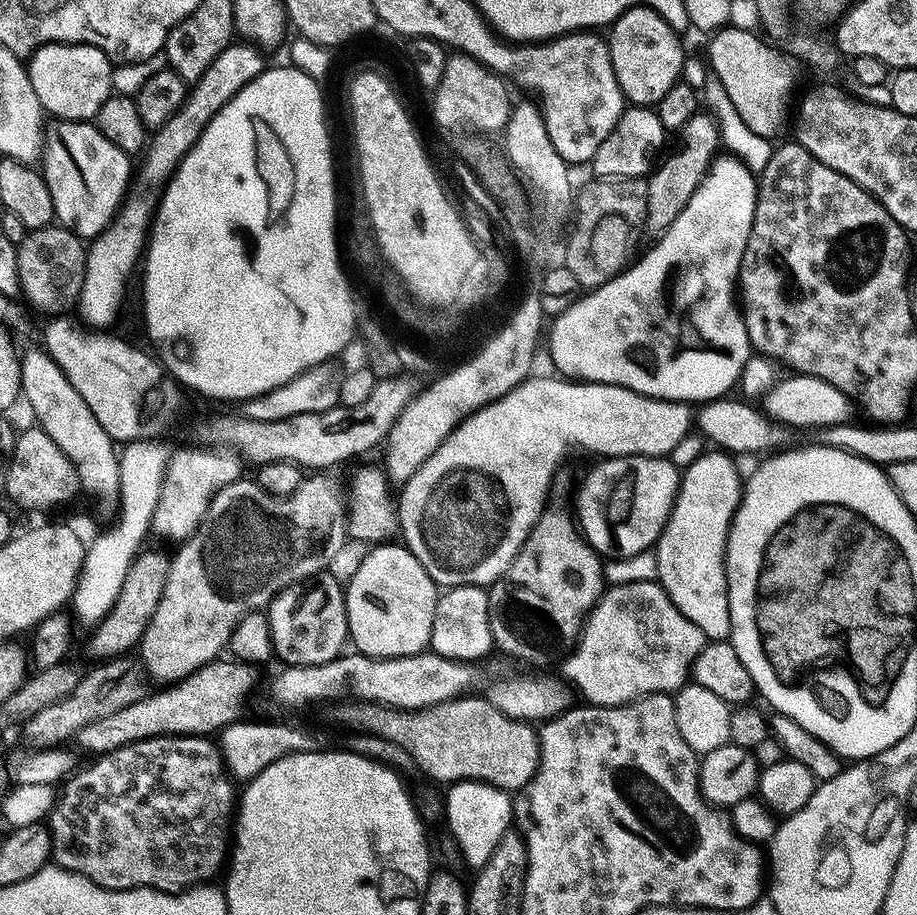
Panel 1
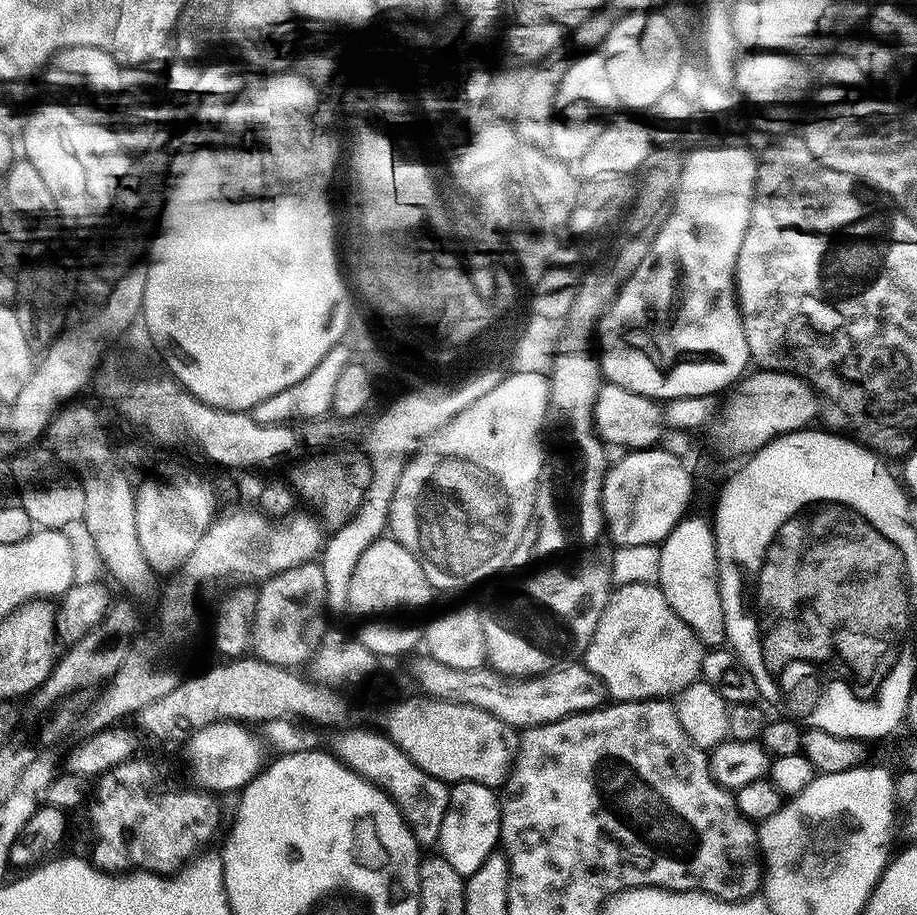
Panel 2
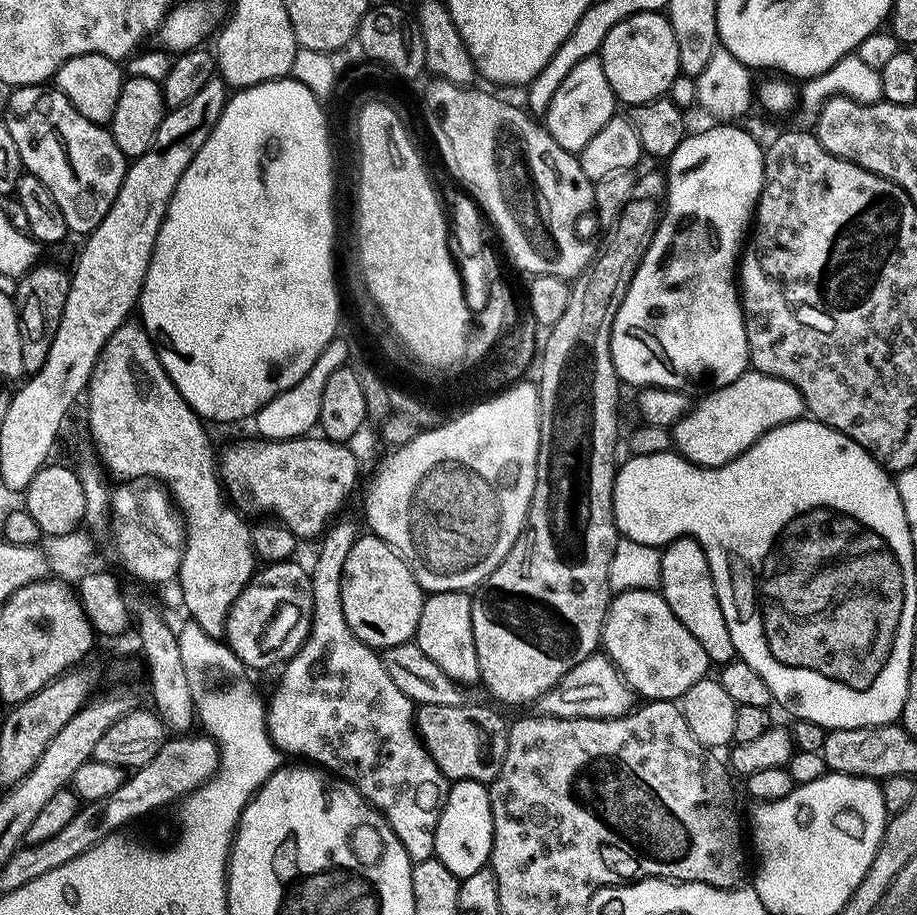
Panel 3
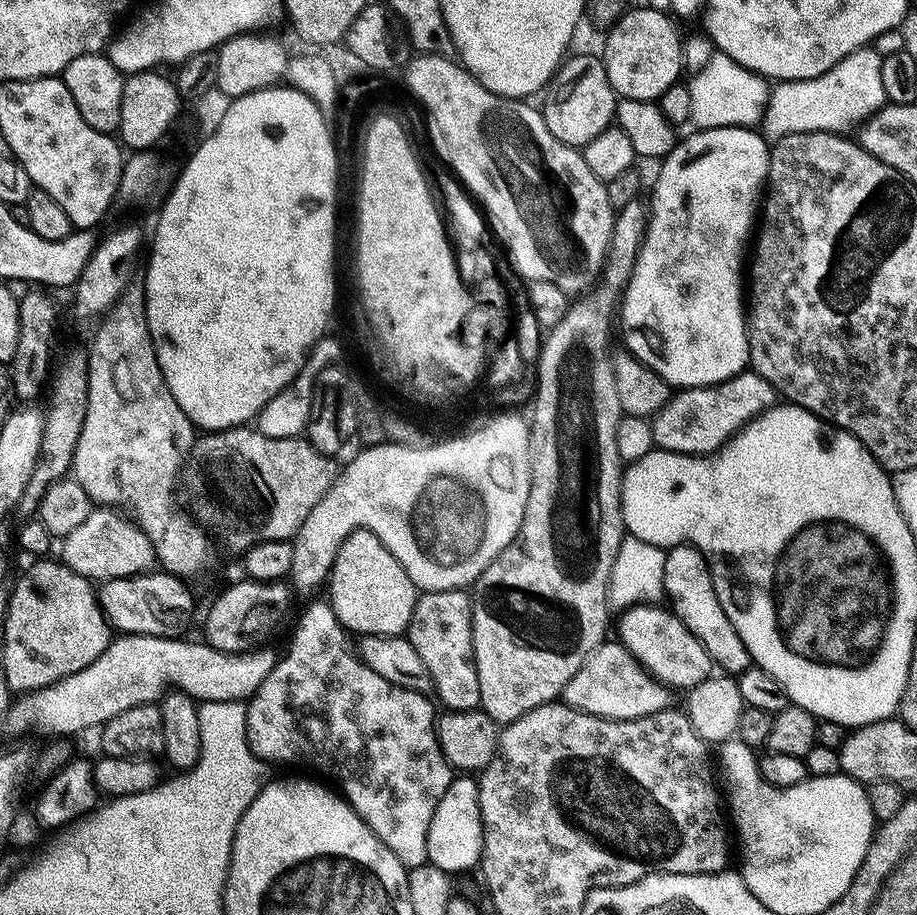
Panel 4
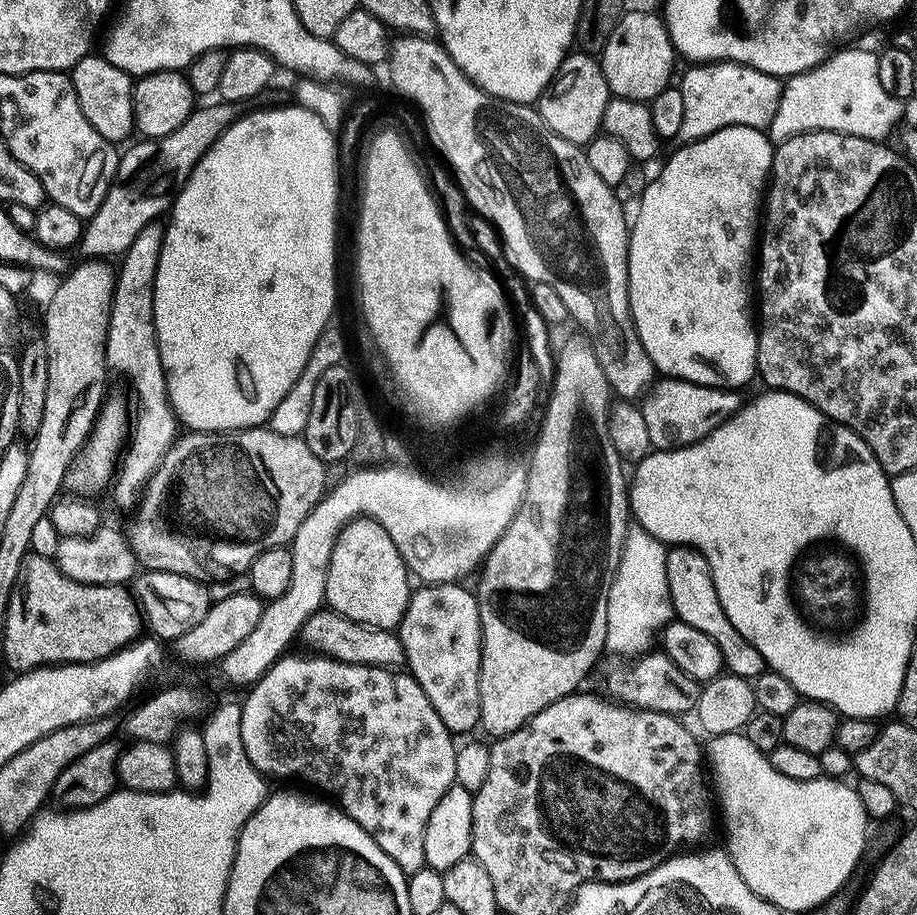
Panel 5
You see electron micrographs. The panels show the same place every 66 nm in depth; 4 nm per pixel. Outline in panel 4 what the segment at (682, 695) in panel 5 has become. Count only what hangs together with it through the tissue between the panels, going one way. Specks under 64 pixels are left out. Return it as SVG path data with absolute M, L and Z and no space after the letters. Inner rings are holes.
M608 640L586 660L586 665L571 679L563 703L579 712L607 720L641 720L673 707L673 689L653 678L619 641Z

